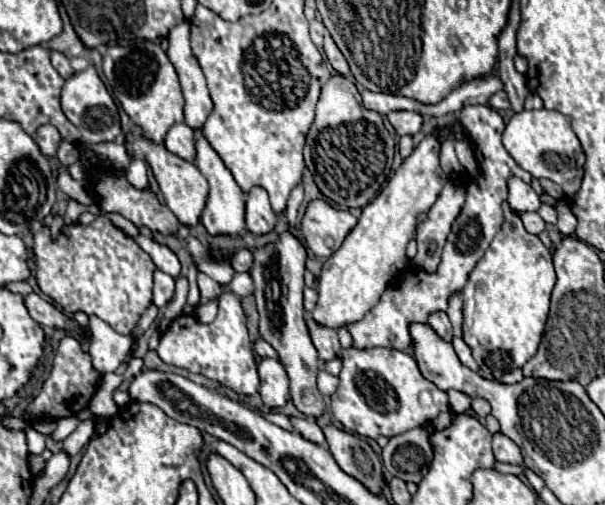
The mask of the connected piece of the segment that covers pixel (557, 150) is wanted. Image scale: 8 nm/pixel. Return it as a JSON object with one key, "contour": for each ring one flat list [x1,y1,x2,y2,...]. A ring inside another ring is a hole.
{"contour":[[540,109,540,111,522,111,516,113,504,131,504,147,512,155,512,159,526,169,532,177,542,179,548,177,558,183,568,197,574,197,580,189,584,177,584,159,582,145,570,125,570,119,558,111]]}

